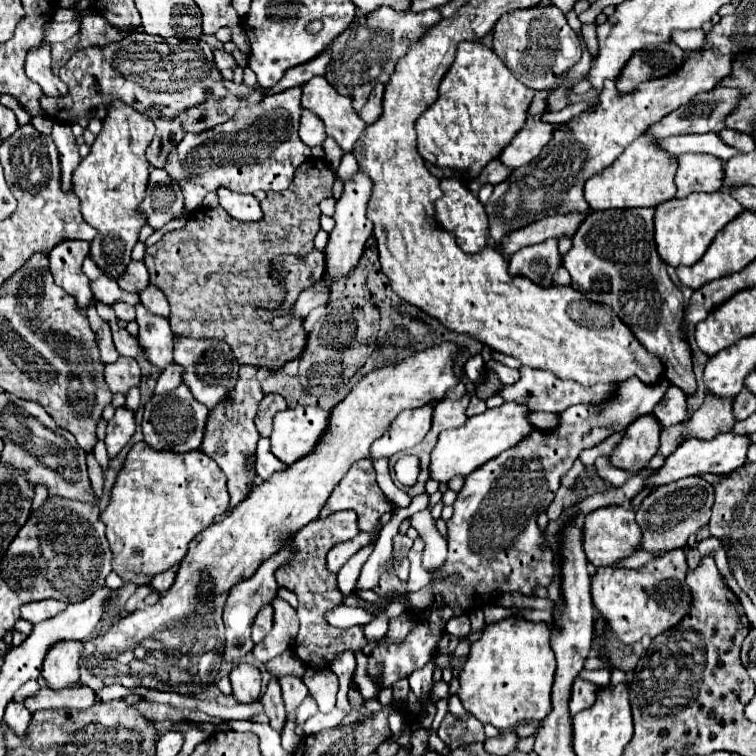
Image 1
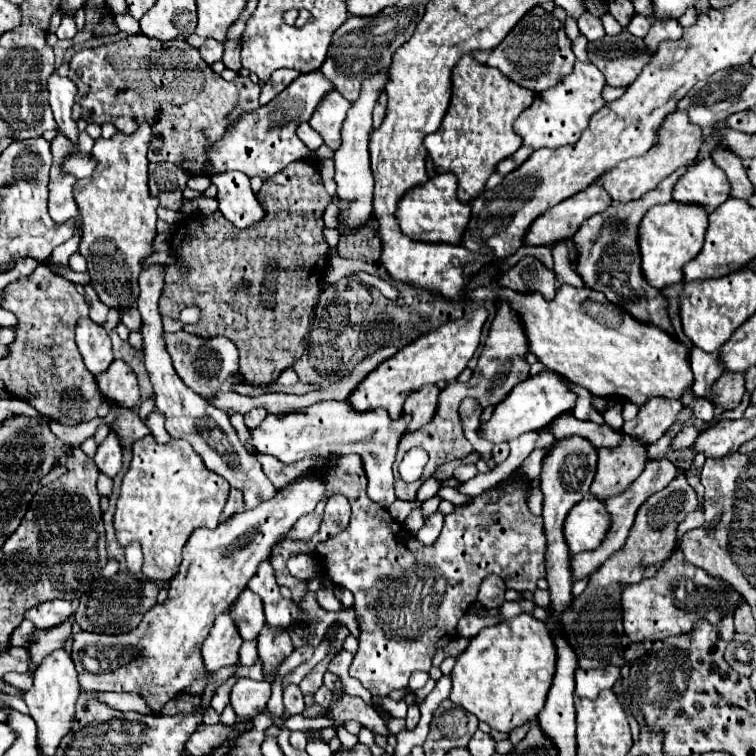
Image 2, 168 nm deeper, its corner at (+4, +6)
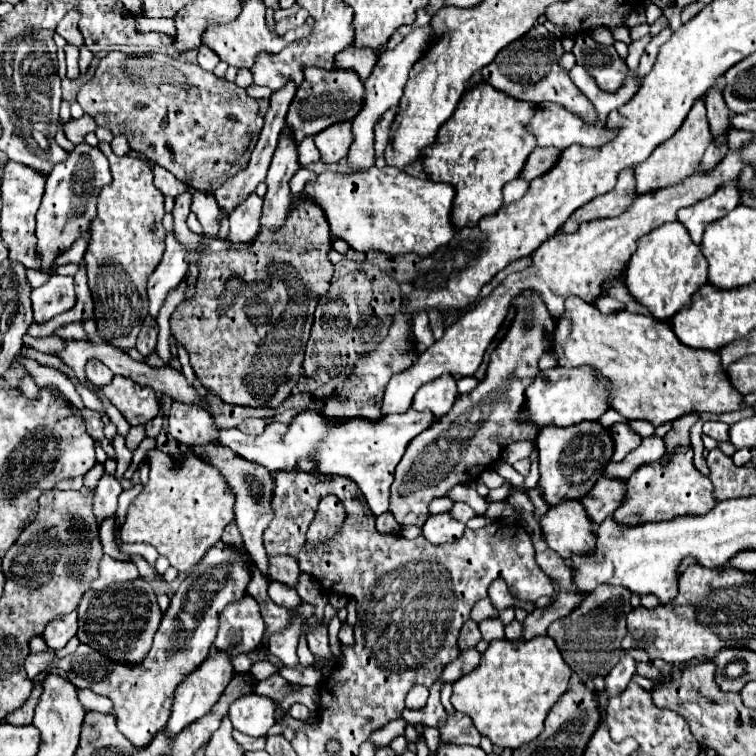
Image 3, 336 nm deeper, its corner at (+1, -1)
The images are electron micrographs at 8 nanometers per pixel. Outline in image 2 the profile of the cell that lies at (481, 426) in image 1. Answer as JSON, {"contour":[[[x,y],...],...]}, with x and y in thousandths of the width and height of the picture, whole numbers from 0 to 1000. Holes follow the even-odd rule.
{"contour":[[[717,488],[712,496],[701,496],[677,515],[677,520],[656,538],[651,554],[646,560],[638,560],[635,575],[653,586],[677,583],[690,573],[712,570],[728,562],[735,552],[746,546],[757,546],[759,538],[762,538],[762,520],[754,515],[751,504],[728,488]]]}

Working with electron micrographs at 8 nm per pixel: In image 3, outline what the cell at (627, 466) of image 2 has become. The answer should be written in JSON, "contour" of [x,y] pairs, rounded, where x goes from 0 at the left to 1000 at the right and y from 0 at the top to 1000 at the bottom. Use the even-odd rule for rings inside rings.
{"contour":[[[798,630],[787,638],[784,648],[779,651],[782,656],[776,653],[776,659],[771,659],[769,664],[776,680],[782,680],[782,688],[787,693],[795,693],[803,683],[808,683],[824,667],[827,651],[829,651],[827,635]]]}

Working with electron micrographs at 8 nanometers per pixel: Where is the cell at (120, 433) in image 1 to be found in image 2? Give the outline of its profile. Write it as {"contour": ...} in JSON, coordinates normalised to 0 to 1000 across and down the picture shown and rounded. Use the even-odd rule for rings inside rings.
{"contour":[[[148,570],[140,578],[140,583],[130,591],[124,612],[127,612],[130,623],[143,628],[146,634],[151,634],[159,626],[159,620],[161,620],[161,591],[156,589],[156,578]]]}

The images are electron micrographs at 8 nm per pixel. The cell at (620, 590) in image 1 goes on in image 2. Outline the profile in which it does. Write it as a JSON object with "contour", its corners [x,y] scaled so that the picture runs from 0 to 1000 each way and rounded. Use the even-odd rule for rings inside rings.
{"contour":[[[892,729],[878,750],[862,763],[852,766],[823,782],[825,806],[825,837],[839,851],[873,848],[886,840],[915,837],[921,824],[934,819],[947,827],[958,813],[971,813],[971,806],[981,798],[981,787],[955,766],[939,763],[926,750],[910,745],[902,729]]]}

